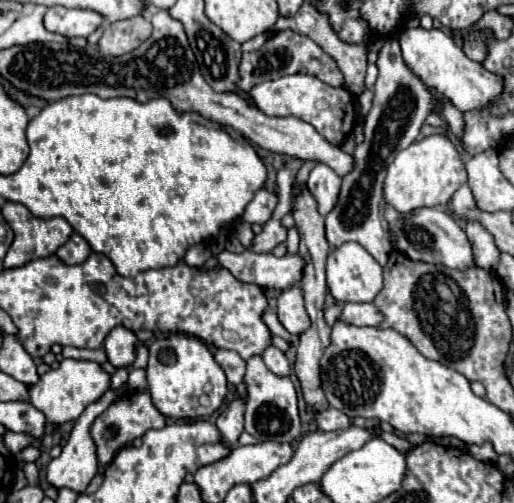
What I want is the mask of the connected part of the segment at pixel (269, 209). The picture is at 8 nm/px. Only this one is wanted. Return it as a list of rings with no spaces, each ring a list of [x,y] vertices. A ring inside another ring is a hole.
[[[259,189],[255,193],[255,197],[251,199],[251,203],[247,205],[247,209],[243,213],[243,219],[247,223],[265,225],[271,219],[275,207],[277,207],[277,195],[271,193],[271,191],[267,191],[267,189]]]

